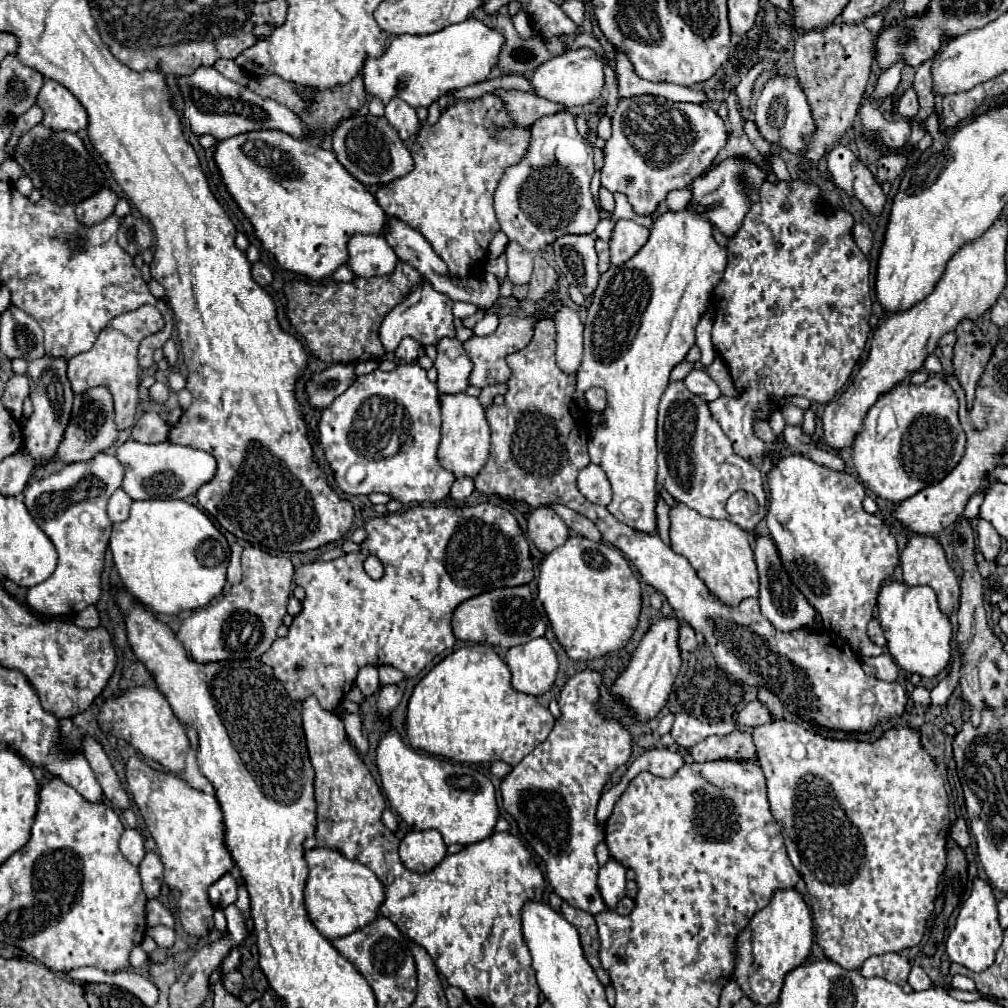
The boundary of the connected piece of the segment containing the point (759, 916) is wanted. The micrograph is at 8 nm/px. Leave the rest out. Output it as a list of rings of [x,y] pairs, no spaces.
[[[788,888],[788,890],[776,890],[770,904],[762,910],[758,910],[750,924],[738,932],[736,936],[736,960],[734,960],[734,974],[732,978],[736,980],[736,984],[742,988],[744,996],[748,996],[754,1004],[764,1004],[770,1006],[778,1000],[780,990],[782,990],[782,982],[784,976],[794,968],[800,966],[802,962],[806,962],[808,954],[810,954],[810,946],[812,946],[812,916],[810,910],[802,898],[802,894],[796,888]]]

